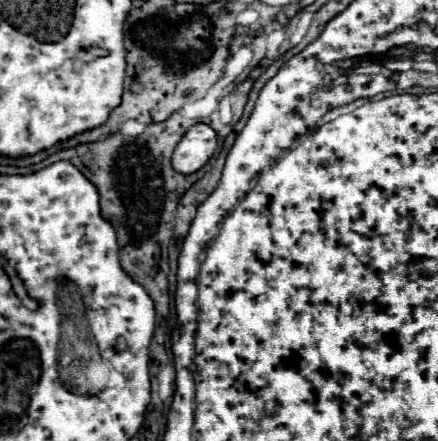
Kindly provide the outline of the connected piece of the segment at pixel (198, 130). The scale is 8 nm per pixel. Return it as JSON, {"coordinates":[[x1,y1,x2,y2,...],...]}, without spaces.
{"coordinates":[[194,124,178,142,172,154,172,166,178,172,190,174,200,170,218,146,218,136,208,124]]}

